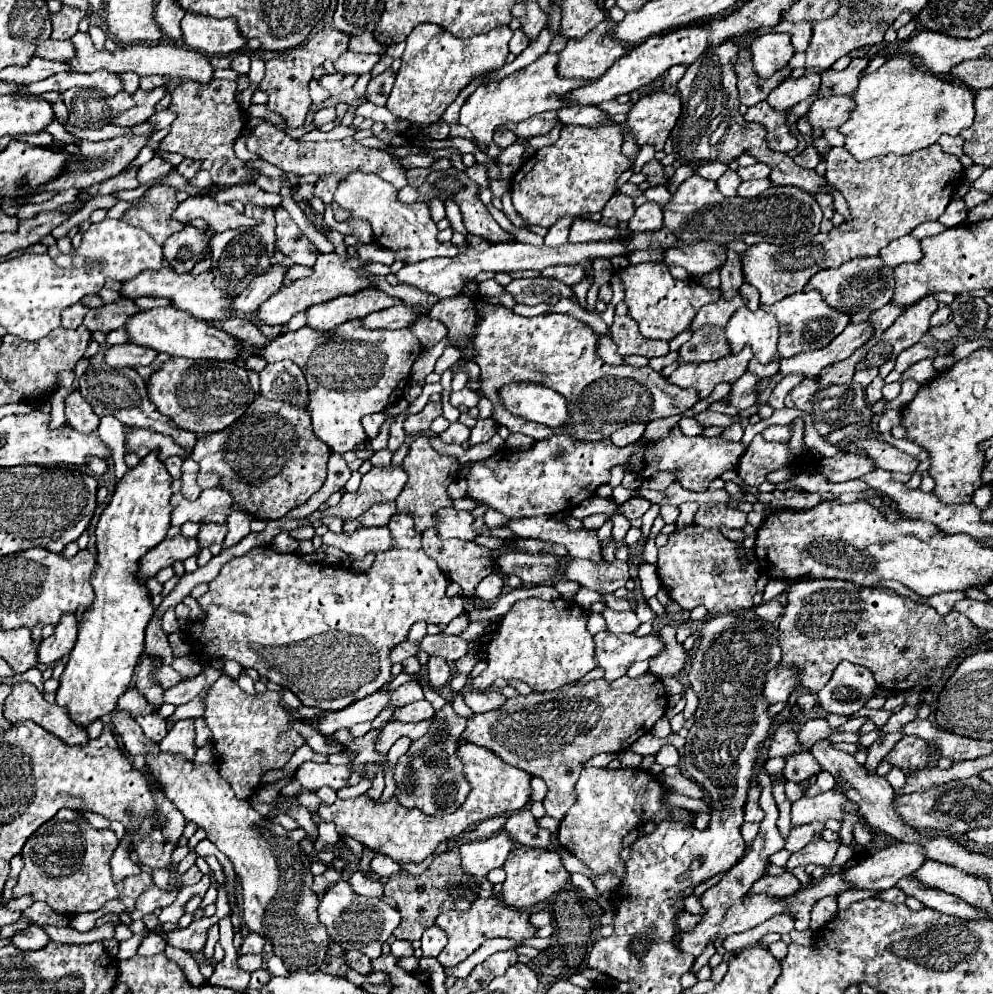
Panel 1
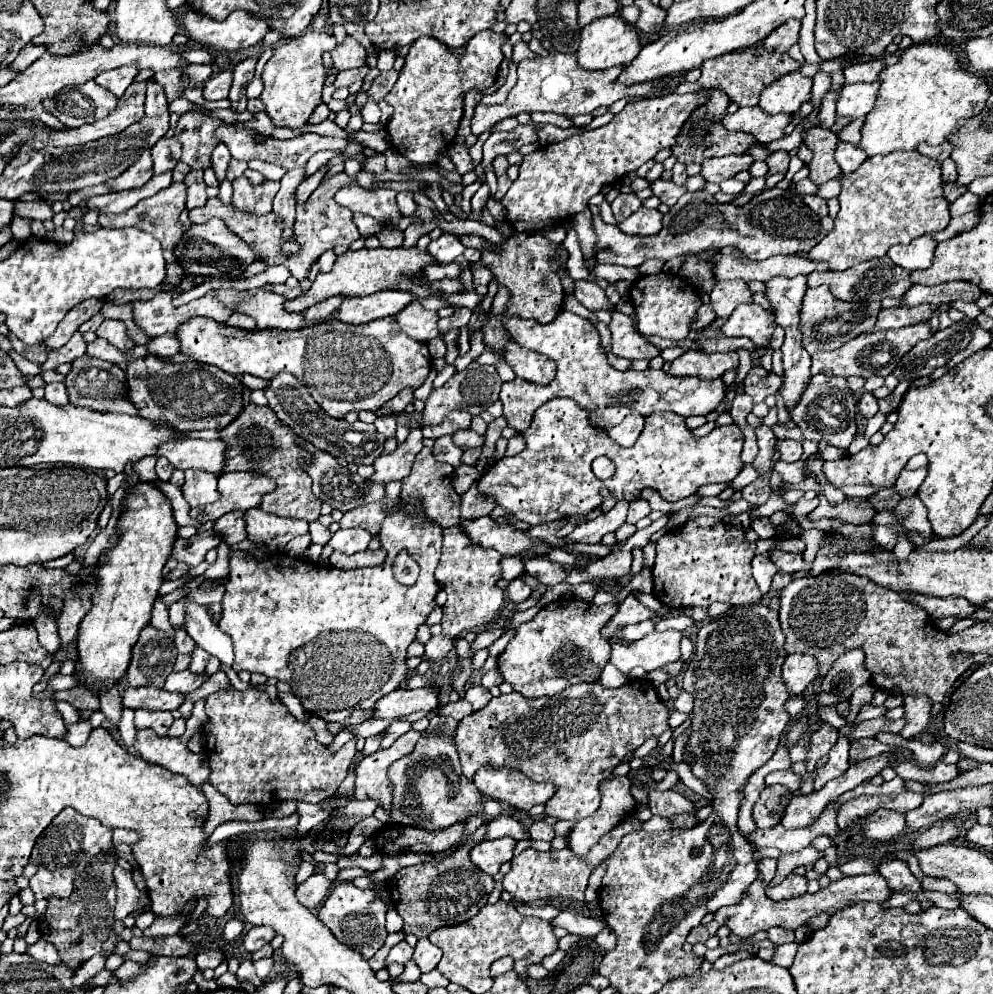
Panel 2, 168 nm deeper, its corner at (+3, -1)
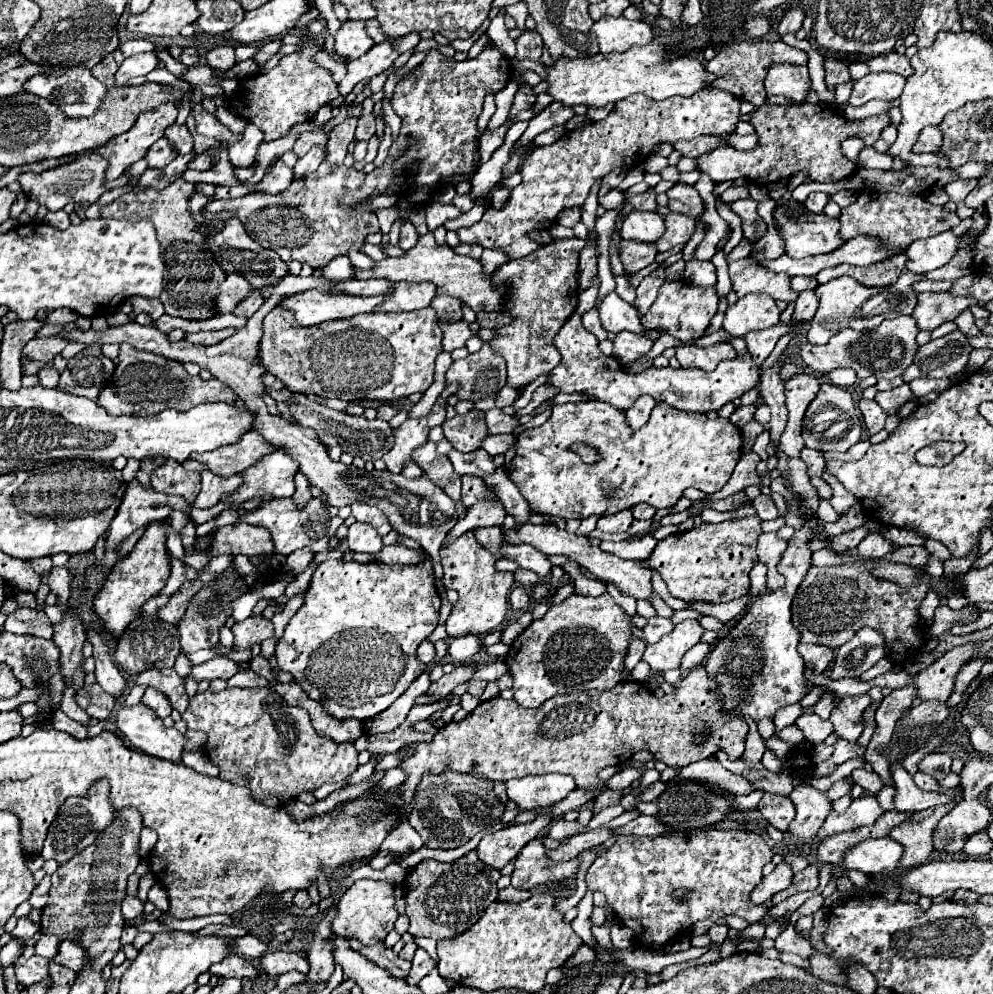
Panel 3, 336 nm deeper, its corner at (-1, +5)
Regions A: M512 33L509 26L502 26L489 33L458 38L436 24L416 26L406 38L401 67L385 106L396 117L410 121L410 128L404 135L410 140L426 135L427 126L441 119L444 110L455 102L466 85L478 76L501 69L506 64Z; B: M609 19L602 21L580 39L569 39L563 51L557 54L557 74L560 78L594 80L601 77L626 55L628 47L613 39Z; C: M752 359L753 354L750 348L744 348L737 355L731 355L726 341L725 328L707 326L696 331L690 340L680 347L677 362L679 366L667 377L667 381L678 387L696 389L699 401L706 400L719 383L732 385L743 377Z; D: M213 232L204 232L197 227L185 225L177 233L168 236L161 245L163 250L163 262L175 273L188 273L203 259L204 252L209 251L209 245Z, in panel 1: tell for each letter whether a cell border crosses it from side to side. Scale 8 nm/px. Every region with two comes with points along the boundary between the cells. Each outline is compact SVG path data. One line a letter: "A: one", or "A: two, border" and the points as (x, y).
A: one
B: one
C: two, border (729, 354), (714, 360), (679, 364)
D: one

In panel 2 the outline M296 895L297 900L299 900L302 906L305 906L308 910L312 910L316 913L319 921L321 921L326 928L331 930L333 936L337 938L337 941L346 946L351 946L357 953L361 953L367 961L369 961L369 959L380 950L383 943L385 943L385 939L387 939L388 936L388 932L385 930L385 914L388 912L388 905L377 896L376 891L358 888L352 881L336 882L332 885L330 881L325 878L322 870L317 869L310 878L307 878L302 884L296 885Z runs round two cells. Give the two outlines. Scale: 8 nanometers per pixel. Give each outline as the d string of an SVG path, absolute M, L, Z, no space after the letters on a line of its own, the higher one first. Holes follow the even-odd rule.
M317 869L310 878L307 878L302 884L296 885L297 900L308 910L315 912L328 897L331 887L332 884L325 878L322 870Z
M352 881L334 883L328 897L324 899L324 903L315 911L319 921L331 930L337 941L351 946L357 953L361 953L367 961L380 950L387 939L388 932L385 930L385 914L387 912L388 905L377 896L376 891L358 888Z

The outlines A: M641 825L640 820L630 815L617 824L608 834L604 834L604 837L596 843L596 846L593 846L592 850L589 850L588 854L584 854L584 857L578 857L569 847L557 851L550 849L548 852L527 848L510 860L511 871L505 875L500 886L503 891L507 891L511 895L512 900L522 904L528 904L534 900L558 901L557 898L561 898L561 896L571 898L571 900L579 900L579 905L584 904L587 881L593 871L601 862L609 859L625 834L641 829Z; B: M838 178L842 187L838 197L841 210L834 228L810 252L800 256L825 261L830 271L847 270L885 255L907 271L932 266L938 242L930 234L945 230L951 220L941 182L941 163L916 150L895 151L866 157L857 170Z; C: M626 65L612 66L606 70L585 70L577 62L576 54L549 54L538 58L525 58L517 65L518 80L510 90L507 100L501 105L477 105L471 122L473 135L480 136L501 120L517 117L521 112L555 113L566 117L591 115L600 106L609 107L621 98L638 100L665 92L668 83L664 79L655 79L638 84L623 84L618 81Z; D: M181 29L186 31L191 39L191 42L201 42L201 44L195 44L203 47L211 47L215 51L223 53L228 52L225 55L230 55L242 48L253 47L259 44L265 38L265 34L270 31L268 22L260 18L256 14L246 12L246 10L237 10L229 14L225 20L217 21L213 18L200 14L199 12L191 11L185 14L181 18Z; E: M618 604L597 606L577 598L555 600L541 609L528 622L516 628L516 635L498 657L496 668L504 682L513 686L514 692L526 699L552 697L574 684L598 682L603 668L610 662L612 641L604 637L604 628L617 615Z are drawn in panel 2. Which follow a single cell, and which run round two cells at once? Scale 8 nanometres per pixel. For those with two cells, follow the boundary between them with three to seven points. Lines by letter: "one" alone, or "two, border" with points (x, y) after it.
A: one
B: two, border (929, 235), (925, 234), (915, 237), (909, 243), (897, 243), (887, 254)
C: one
D: one
E: one

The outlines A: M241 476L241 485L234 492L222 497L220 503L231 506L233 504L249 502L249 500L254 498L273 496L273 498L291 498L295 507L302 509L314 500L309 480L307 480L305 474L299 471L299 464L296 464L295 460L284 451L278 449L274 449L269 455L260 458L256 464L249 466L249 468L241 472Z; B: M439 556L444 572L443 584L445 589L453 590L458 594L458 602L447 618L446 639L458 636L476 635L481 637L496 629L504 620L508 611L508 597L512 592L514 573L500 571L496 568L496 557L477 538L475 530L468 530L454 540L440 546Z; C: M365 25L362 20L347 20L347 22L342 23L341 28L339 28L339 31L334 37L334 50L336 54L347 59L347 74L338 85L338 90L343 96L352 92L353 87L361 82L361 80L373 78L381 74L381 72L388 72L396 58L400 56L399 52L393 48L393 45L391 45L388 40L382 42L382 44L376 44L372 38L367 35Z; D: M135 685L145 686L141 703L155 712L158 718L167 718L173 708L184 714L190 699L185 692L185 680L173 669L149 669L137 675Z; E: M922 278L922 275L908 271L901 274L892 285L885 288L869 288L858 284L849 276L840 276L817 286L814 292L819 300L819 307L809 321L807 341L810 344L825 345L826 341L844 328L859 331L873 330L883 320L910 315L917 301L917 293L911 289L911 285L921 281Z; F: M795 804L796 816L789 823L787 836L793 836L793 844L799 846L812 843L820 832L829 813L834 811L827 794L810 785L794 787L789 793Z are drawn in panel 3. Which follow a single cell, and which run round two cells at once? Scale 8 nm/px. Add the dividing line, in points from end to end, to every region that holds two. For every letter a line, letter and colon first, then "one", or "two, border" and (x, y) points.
A: two, border (298, 470), (293, 477), (295, 488), (290, 497)
B: one
C: two, border (375, 44), (355, 59), (347, 60)
D: two, border (146, 689), (157, 689), (168, 700), (172, 708)
E: one
F: one

